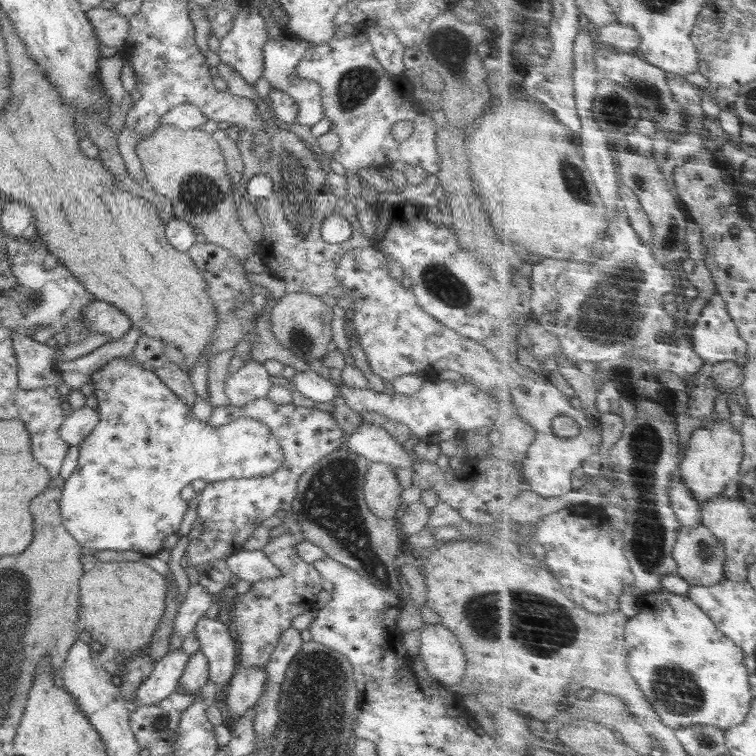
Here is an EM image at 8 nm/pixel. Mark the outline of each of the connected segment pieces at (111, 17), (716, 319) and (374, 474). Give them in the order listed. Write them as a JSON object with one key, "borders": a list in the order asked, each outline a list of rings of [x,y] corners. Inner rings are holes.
{"borders":[[[[101,6],[89,8],[85,13],[94,27],[98,41],[106,46],[122,50],[122,46],[130,36],[129,18],[118,14],[114,9]]],[[[718,290],[703,308],[701,317],[695,322],[691,337],[693,338],[694,350],[704,358],[706,363],[713,366],[727,361],[736,361],[749,354],[749,344],[742,338],[736,321],[729,311],[727,300]]],[[[385,462],[369,463],[369,469],[365,476],[363,493],[366,505],[380,519],[395,519],[396,512],[402,508],[400,493],[403,491],[403,488],[398,483],[396,473],[394,473],[393,469],[394,466],[390,466]]]]}

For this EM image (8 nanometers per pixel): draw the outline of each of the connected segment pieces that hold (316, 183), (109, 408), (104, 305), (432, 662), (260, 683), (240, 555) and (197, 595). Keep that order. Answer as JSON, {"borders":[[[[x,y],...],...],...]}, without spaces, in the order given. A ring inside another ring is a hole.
{"borders":[[[[221,62],[217,69],[219,76],[226,81],[228,92],[249,98],[257,104],[260,118],[263,120],[265,131],[269,134],[271,142],[271,155],[267,160],[257,159],[254,153],[248,150],[250,144],[238,144],[242,160],[246,160],[244,162],[245,179],[250,179],[255,175],[266,175],[273,182],[273,195],[268,198],[258,198],[258,203],[253,203],[263,224],[263,238],[260,240],[259,250],[266,271],[275,278],[284,280],[290,288],[306,293],[311,292],[330,302],[342,297],[351,297],[355,303],[357,296],[353,296],[336,278],[335,270],[345,252],[351,248],[366,248],[368,245],[374,245],[373,240],[364,237],[357,220],[353,220],[353,233],[346,242],[330,244],[321,237],[324,218],[343,208],[341,200],[330,192],[326,181],[325,163],[321,160],[317,161],[314,157],[315,153],[306,147],[303,139],[276,124],[270,115],[268,105],[258,95],[255,86],[248,84],[235,68]]],[[[118,357],[110,360],[106,366],[102,366],[98,371],[92,372],[90,381],[94,385],[94,394],[99,402],[97,410],[100,415],[98,425],[86,439],[78,445],[79,458],[78,464],[72,474],[64,480],[60,500],[60,513],[62,524],[86,551],[94,554],[98,550],[132,550],[140,552],[144,556],[154,556],[159,550],[162,550],[164,539],[177,532],[180,528],[180,522],[188,508],[187,502],[182,500],[180,492],[184,486],[192,484],[194,480],[204,480],[216,482],[218,480],[242,479],[242,478],[260,478],[268,476],[278,470],[284,462],[284,455],[277,445],[276,438],[270,434],[270,430],[252,418],[240,418],[229,422],[226,426],[216,428],[210,426],[208,422],[195,419],[190,408],[180,401],[180,398],[166,387],[153,372],[142,369],[137,363],[130,362],[129,357]]],[[[94,298],[83,308],[83,329],[88,335],[106,335],[113,341],[124,336],[131,325],[129,316],[109,302]]],[[[439,621],[424,624],[420,629],[420,654],[426,672],[444,685],[462,680],[468,660],[458,637]]],[[[249,666],[239,669],[238,673],[228,681],[225,688],[225,706],[221,706],[226,717],[237,714],[245,716],[248,710],[254,707],[263,695],[268,674],[266,668]]],[[[245,550],[235,552],[226,560],[235,580],[258,582],[264,579],[276,578],[280,571],[261,550]]],[[[195,583],[188,587],[186,598],[179,607],[173,628],[183,639],[193,632],[196,623],[207,614],[214,596],[202,585]]]]}

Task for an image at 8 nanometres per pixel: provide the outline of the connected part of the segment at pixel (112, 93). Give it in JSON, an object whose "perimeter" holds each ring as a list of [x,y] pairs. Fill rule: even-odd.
{"perimeter":[[[120,51],[114,56],[99,58],[99,74],[105,90],[109,94],[109,109],[111,113],[119,110],[123,97],[128,94],[122,87],[122,81],[120,81],[124,56],[125,54]]]}

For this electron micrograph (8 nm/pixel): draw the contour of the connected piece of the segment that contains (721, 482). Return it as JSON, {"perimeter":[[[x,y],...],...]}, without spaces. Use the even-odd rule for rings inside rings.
{"perimeter":[[[709,418],[707,426],[693,432],[680,468],[683,470],[685,483],[694,491],[702,506],[722,495],[732,480],[738,480],[745,459],[745,450],[744,436],[736,430],[731,419],[717,421]]]}

